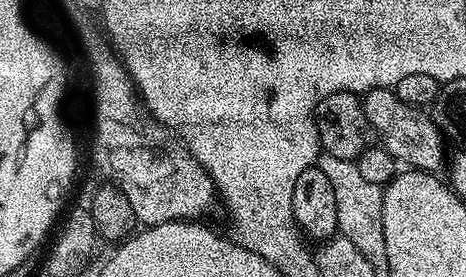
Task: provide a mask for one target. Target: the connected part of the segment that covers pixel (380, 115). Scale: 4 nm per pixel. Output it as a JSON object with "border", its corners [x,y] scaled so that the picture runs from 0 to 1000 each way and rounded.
{"border":[[[807,314],[781,332],[779,368],[788,437],[794,462],[813,498],[815,527],[824,531],[839,567],[850,574],[854,592],[888,617],[916,617],[923,625],[944,621],[957,585],[955,513],[957,491],[938,451],[938,433],[910,386],[893,386],[852,347],[850,325],[833,314]]]}

